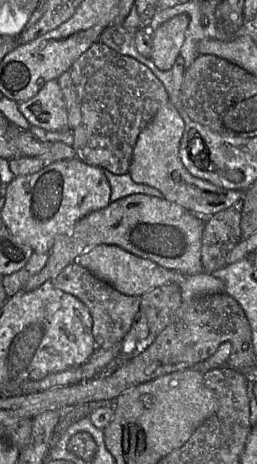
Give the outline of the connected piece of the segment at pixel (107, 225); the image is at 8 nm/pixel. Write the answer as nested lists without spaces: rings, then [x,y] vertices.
[[[146,194],[128,195],[111,202],[103,209],[90,212],[71,230],[57,238],[44,268],[32,276],[21,290],[30,292],[37,289],[44,282],[55,278],[82,253],[101,244],[119,246],[136,256],[164,268],[179,271],[185,276],[200,274],[204,272],[200,253],[205,219],[164,197]]]

